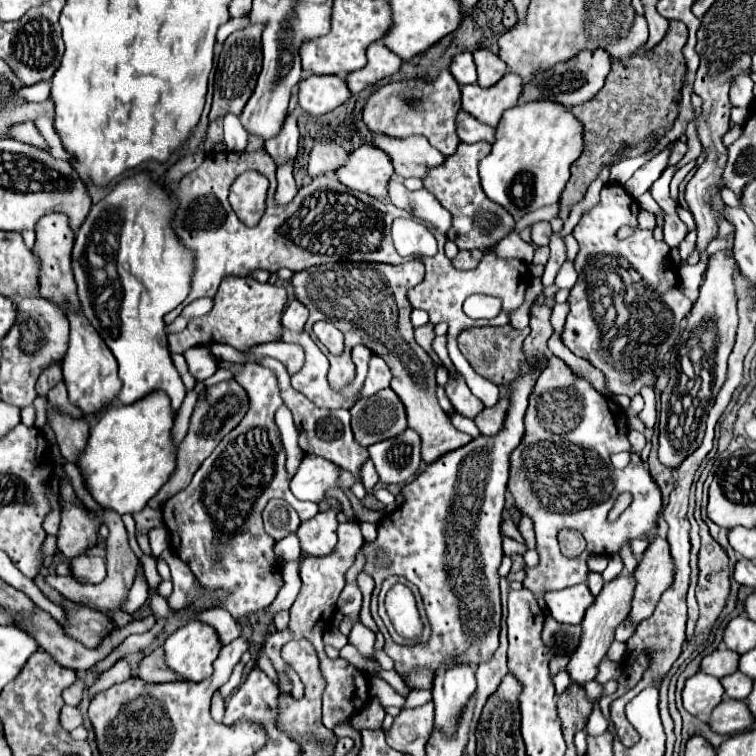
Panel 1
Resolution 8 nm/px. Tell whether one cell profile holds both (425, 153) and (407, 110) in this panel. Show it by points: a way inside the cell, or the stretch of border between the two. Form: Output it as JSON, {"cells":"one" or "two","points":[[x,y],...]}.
{"cells":"two","points":[[373,134],[387,135],[396,139],[405,139],[413,136],[422,136],[430,142],[430,145],[432,145],[432,147],[435,147],[446,157]]}

